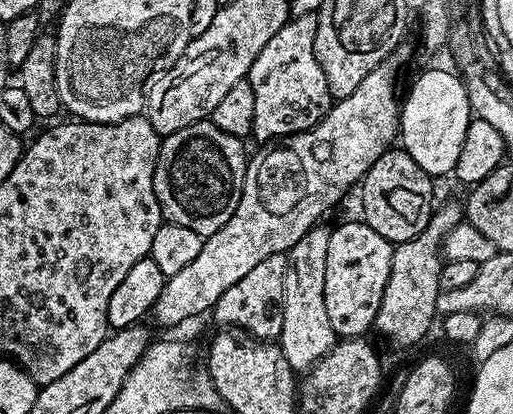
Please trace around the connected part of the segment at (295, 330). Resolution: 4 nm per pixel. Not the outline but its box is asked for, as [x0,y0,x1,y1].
[280,228,336,370]

